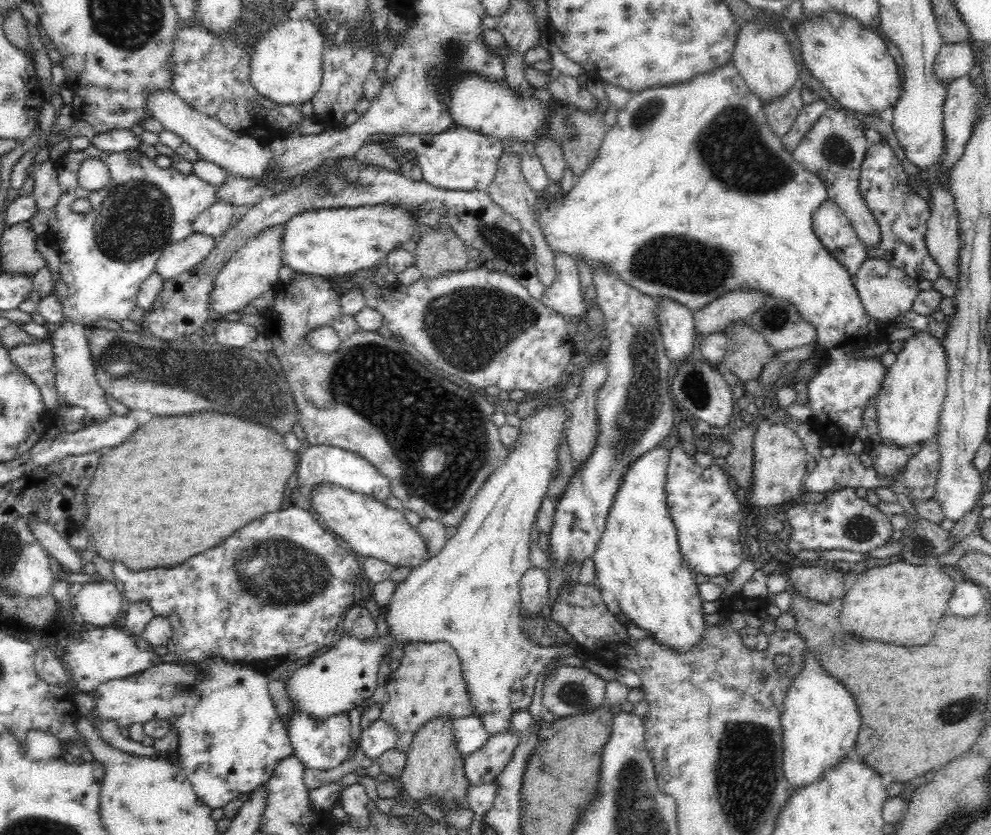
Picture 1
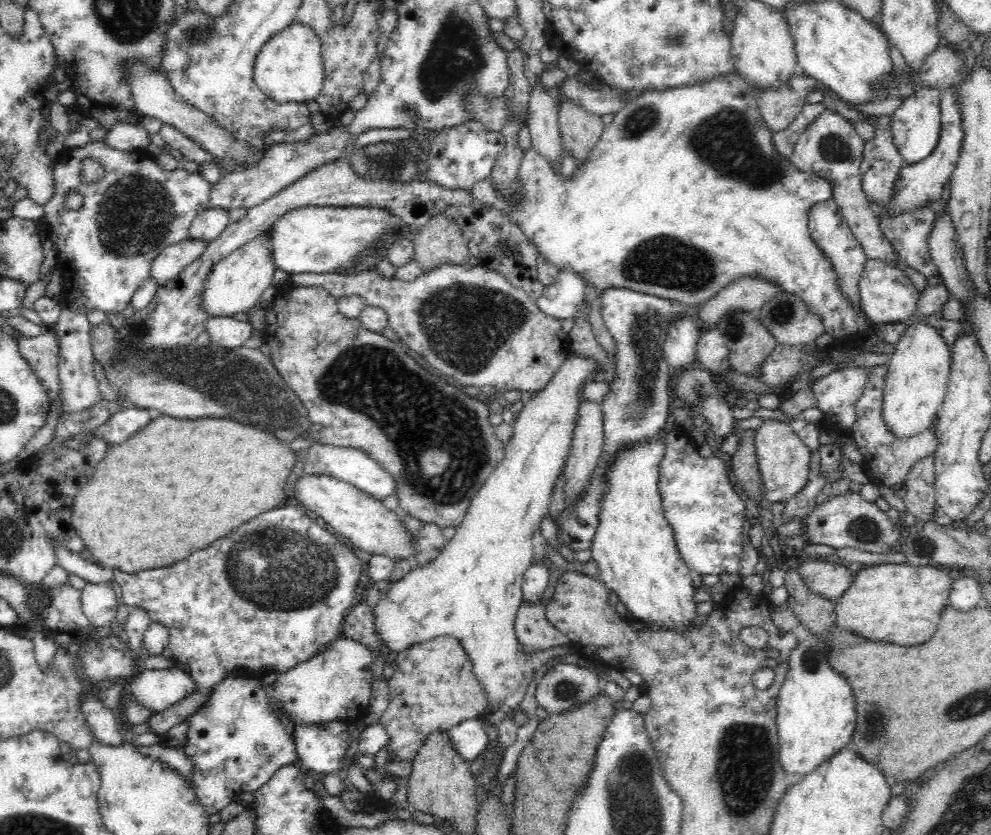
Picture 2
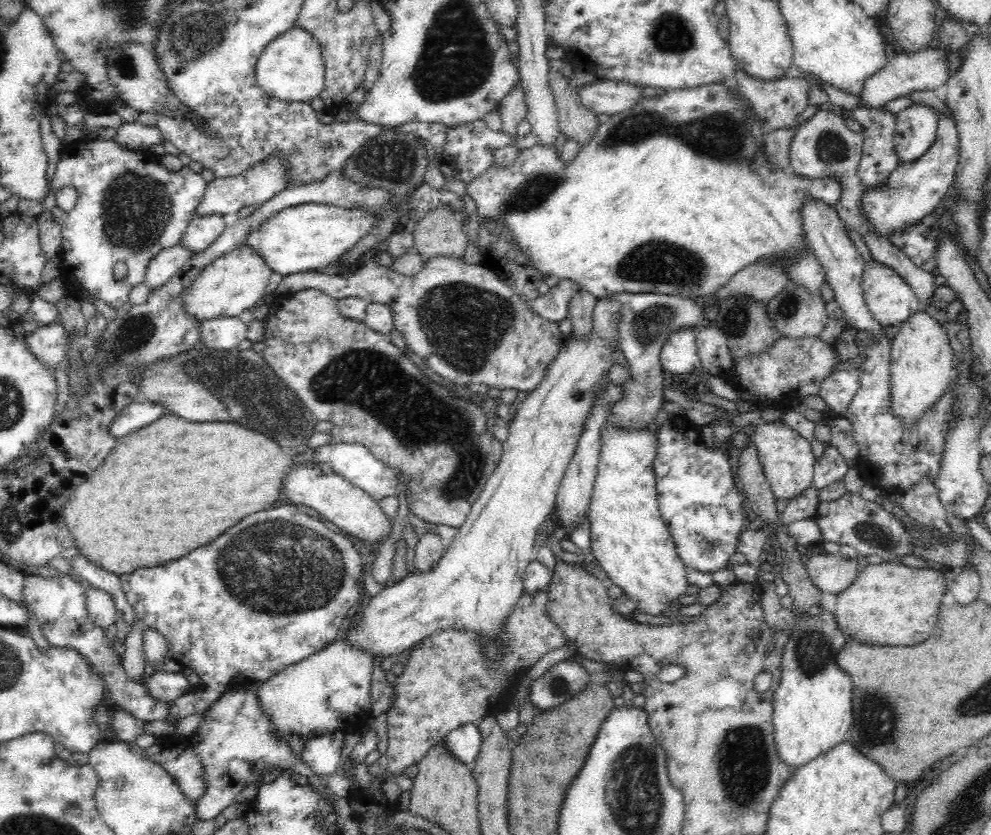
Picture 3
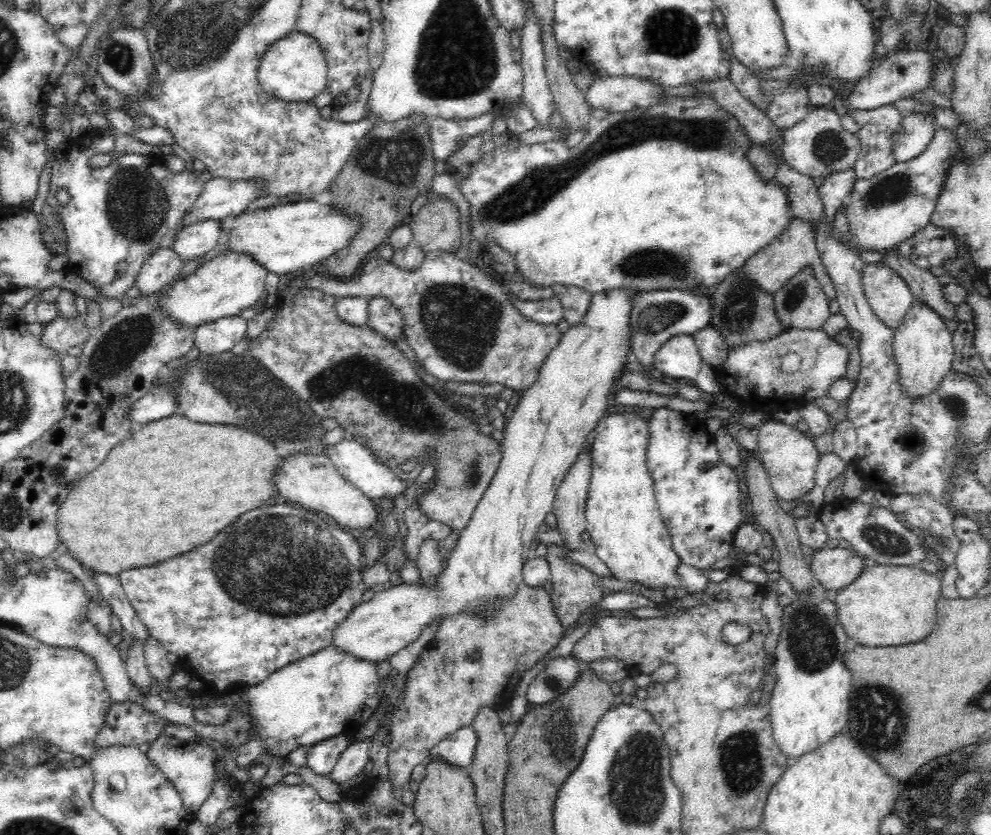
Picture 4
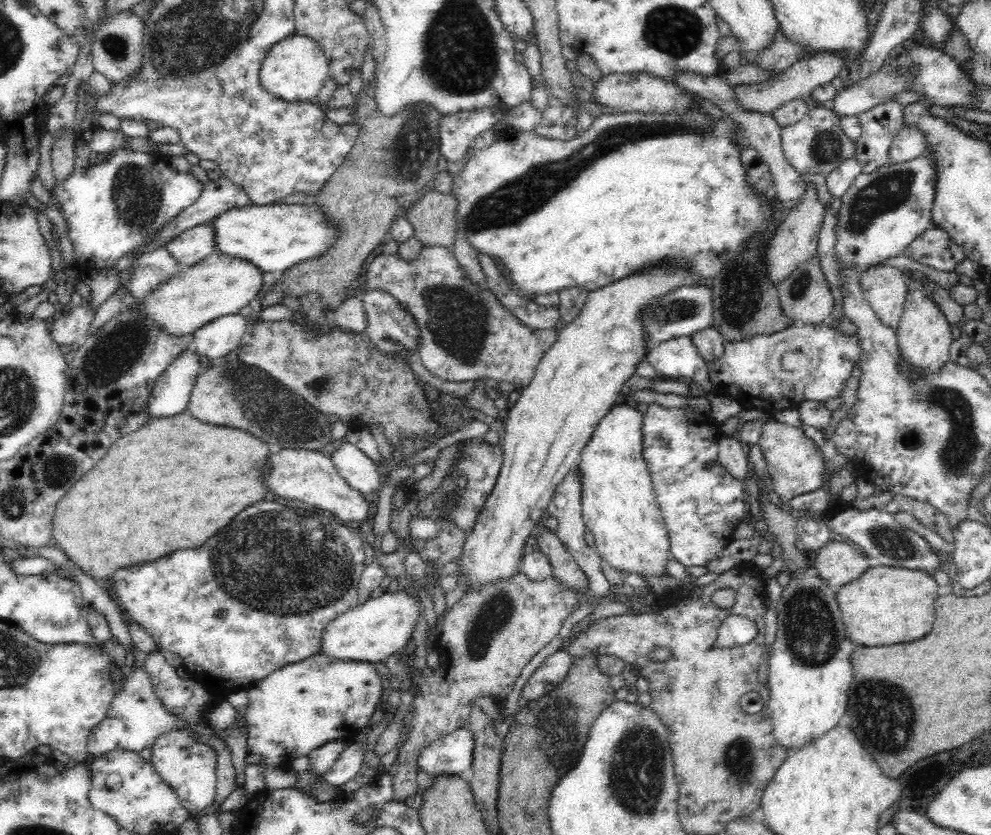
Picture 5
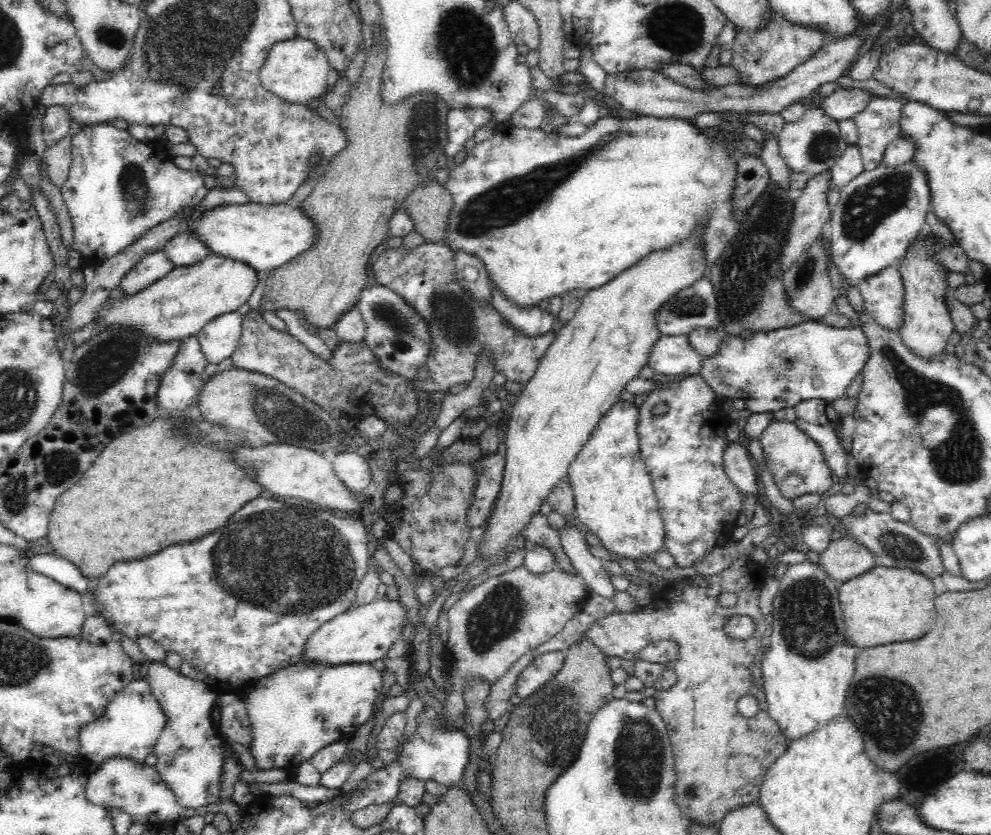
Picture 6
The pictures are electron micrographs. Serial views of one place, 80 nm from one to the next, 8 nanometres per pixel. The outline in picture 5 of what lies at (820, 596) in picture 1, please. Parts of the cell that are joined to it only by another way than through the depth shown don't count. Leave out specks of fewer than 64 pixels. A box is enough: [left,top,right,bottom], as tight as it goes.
[816,541,868,594]

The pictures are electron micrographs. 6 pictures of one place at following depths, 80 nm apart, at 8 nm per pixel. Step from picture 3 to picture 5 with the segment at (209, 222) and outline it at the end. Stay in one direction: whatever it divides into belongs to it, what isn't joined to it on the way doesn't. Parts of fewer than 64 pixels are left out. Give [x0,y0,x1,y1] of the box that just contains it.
[164,223,216,268]

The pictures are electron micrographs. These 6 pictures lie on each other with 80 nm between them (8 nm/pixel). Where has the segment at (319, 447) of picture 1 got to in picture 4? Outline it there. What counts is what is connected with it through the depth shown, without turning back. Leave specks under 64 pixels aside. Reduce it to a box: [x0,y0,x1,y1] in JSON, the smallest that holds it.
[325,438,404,500]

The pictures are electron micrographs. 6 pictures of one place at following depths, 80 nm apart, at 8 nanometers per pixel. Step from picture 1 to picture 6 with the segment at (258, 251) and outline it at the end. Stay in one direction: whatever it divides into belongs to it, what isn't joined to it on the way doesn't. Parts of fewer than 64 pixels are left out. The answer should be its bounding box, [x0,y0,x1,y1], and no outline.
[95,252,260,342]

